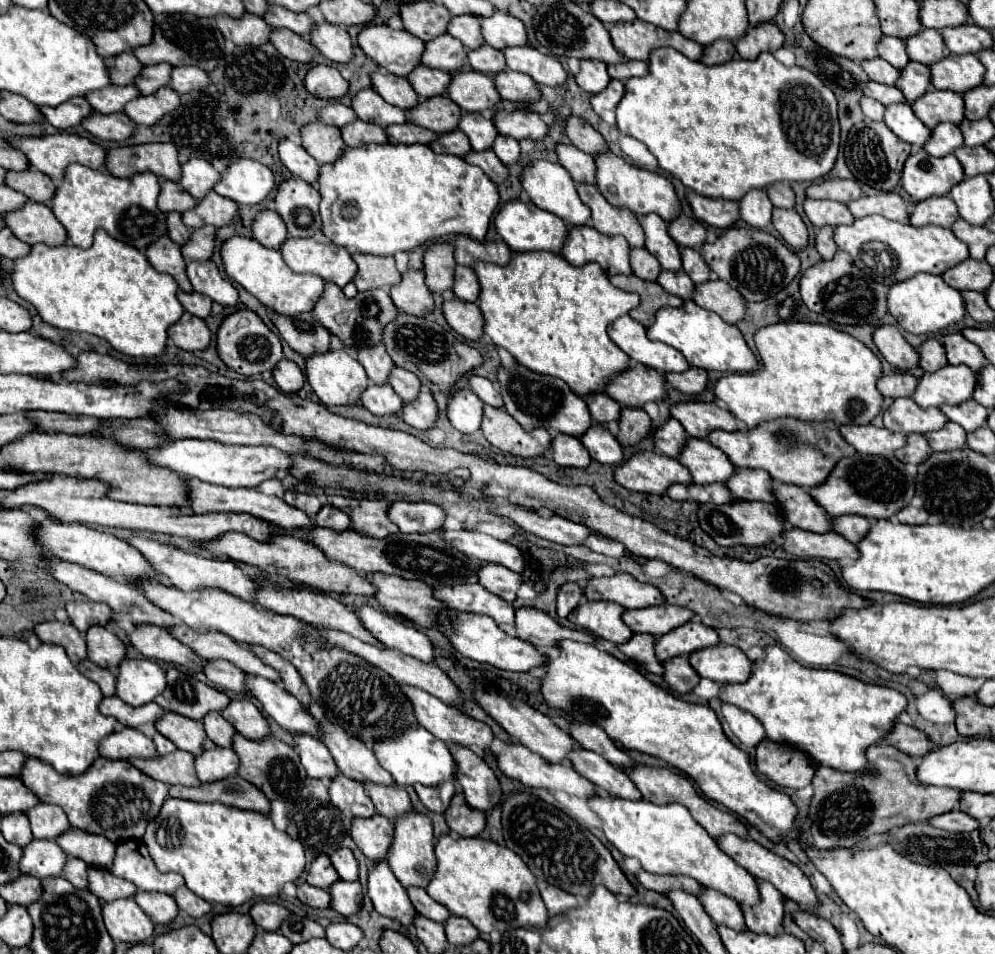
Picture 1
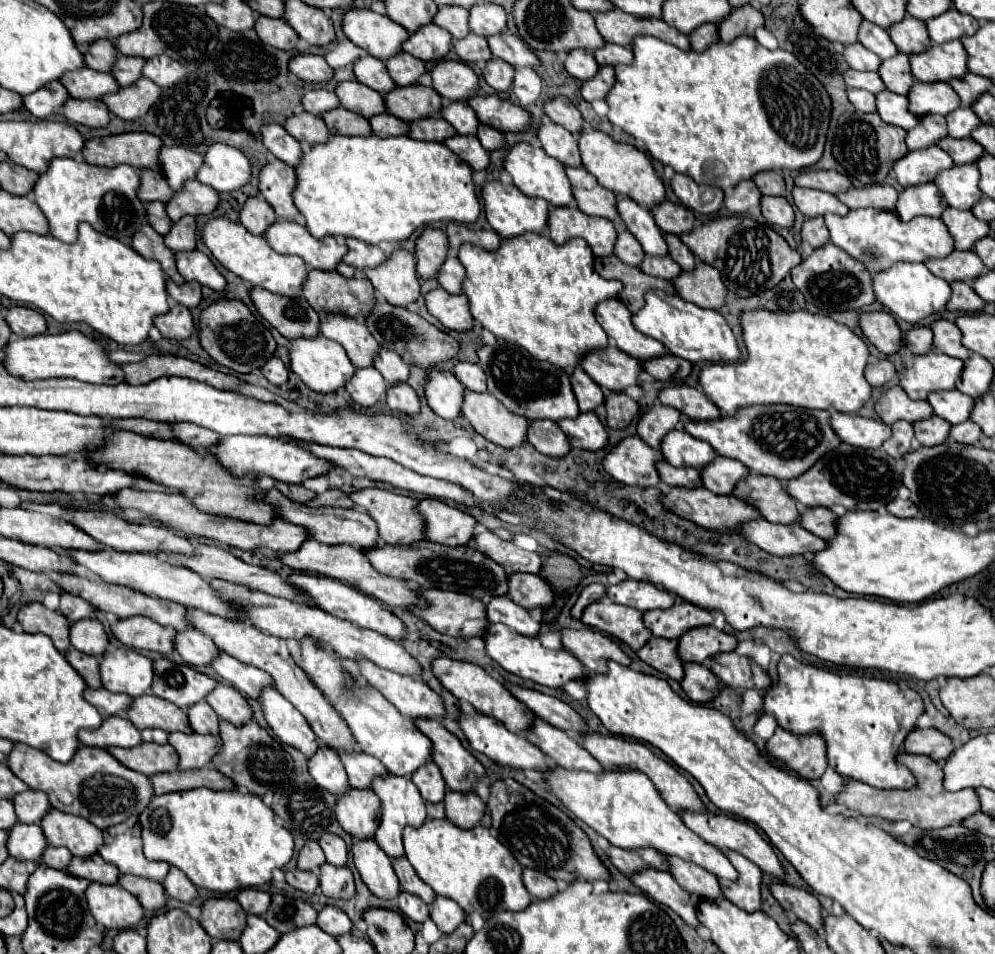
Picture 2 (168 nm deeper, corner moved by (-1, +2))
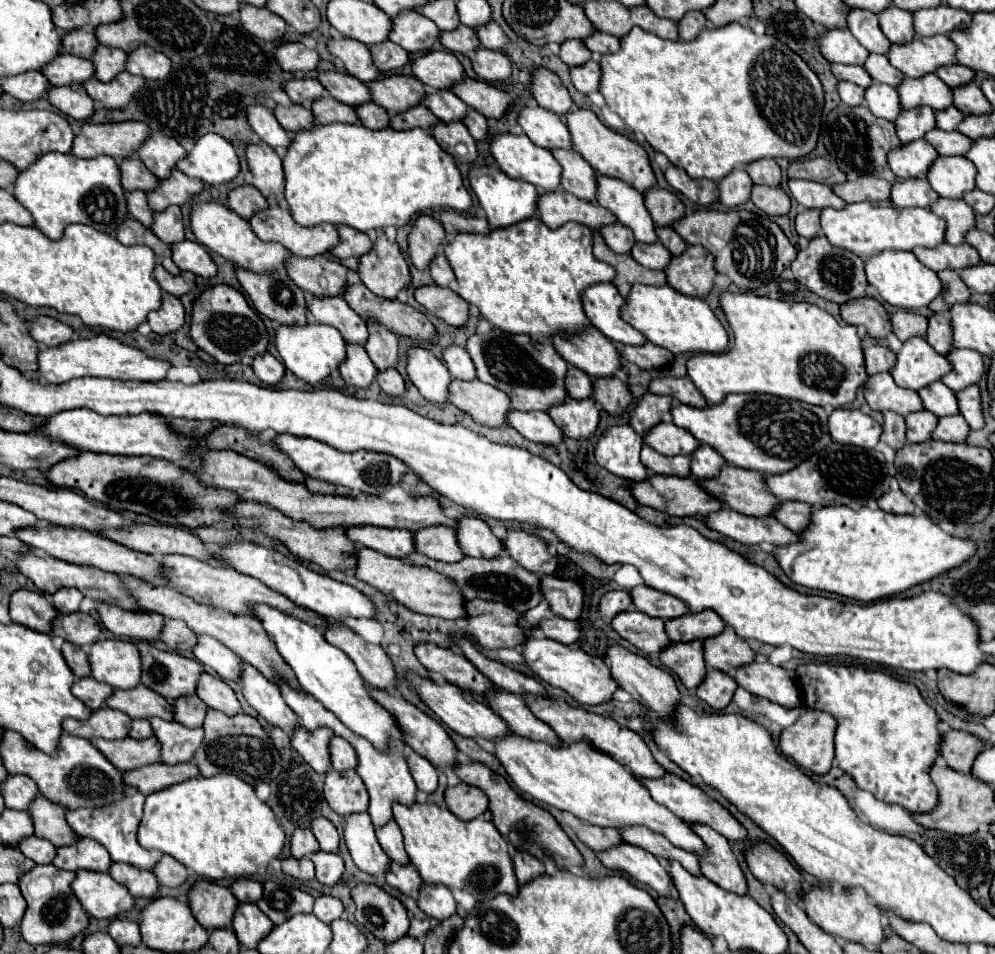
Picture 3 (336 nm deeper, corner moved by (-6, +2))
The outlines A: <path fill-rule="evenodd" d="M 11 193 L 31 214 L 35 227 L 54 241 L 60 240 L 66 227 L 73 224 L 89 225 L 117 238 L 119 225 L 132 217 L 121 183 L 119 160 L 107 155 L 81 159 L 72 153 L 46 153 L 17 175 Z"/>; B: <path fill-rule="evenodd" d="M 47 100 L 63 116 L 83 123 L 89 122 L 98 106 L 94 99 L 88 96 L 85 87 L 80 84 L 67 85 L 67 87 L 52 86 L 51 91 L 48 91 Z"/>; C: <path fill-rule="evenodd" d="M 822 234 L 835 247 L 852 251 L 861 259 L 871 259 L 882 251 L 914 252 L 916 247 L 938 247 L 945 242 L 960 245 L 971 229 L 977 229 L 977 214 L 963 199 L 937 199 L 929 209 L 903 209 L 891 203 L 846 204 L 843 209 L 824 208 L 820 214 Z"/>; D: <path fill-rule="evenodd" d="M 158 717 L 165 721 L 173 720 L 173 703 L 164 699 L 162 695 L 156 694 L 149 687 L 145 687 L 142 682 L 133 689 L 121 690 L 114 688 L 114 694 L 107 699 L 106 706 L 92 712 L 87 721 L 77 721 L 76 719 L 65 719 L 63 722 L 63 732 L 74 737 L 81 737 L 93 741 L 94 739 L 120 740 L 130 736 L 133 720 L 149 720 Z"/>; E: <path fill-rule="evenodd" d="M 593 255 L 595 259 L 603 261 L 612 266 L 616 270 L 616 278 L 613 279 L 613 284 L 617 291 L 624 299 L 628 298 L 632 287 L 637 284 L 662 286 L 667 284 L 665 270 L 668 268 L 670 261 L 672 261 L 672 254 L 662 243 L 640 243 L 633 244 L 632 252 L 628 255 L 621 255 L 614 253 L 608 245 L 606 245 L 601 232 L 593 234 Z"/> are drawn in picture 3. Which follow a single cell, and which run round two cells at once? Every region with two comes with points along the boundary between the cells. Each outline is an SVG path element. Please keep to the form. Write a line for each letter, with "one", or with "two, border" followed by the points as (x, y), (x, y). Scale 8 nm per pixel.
A: one
B: one
C: two, border (929, 207), (944, 222), (945, 241)
D: two, border (106, 706), (124, 712), (132, 720)
E: two, border (631, 254), (643, 266), (664, 271)

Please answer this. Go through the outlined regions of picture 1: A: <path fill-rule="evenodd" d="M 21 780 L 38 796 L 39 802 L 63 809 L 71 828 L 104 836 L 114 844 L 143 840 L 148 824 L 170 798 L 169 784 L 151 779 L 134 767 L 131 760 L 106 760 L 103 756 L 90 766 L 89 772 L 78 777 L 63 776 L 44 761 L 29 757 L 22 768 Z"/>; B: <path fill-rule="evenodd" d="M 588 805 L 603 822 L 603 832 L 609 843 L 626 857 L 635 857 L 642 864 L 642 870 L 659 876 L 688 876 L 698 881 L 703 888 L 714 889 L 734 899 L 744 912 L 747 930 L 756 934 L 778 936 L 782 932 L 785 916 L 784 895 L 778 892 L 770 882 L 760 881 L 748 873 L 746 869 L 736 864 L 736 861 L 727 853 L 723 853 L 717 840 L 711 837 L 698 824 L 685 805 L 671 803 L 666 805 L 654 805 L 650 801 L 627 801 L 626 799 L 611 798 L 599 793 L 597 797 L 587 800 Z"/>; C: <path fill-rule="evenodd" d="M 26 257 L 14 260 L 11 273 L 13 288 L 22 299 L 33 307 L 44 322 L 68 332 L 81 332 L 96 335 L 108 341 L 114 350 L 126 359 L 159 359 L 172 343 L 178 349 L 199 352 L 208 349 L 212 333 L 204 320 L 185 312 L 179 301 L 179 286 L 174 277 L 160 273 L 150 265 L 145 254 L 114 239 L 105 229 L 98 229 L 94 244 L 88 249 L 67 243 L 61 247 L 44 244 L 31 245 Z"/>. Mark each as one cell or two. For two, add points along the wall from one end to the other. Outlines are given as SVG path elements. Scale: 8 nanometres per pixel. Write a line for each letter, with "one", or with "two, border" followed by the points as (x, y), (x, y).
A: one
B: two, border (757, 880), (760, 900), (753, 906), (741, 906)
C: two, border (184, 311), (168, 329), (168, 339), (170, 342)

